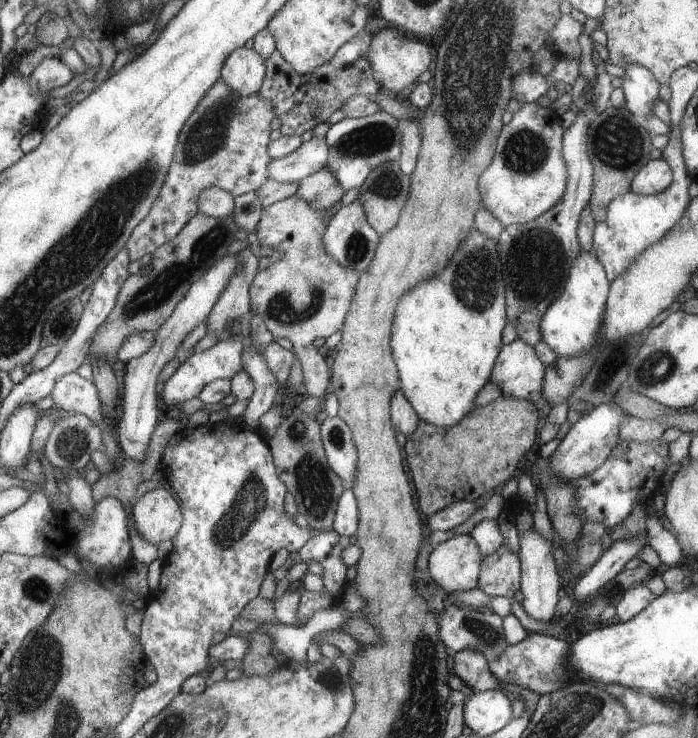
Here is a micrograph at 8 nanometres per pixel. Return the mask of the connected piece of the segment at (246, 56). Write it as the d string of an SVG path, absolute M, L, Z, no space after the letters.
M244 45L237 48L221 70L224 79L241 97L259 92L265 80L267 68L265 58L256 50Z

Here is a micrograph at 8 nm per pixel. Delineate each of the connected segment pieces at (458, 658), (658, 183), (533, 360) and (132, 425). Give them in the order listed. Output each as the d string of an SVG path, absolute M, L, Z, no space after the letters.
M462 649L453 654L455 674L474 688L474 693L496 689L499 682L490 672L489 660L483 652L474 649Z
M663 157L650 159L633 179L632 192L639 195L655 195L662 192L673 181L673 172Z
M518 338L510 344L502 346L501 352L493 366L492 378L489 381L497 384L501 390L500 396L526 399L537 405L543 422L546 422L547 415L551 410L551 404L545 399L541 391L542 383L545 380L545 370L546 367L536 355L534 347Z
M235 253L224 255L212 268L208 269L192 286L188 289L186 296L178 302L172 314L166 322L156 331L154 344L144 353L129 360L126 363L127 369L124 378L124 395L122 398L122 419L118 424L117 435L121 450L124 451L128 459L142 462L148 452L151 434L158 424L158 394L156 384L158 384L159 374L175 357L176 350L184 342L184 338L200 324L207 320L207 316L218 302L223 288L229 283L230 277L235 274L239 267L239 256Z

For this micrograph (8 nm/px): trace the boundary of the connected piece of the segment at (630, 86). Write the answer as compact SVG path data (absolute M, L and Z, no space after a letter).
M631 65L625 70L626 75L623 77L621 88L624 91L629 112L646 118L654 116L652 106L659 98L660 83L643 66Z

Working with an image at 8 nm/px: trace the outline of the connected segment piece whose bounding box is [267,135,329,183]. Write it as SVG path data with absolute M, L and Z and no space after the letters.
M308 135L294 152L270 162L268 178L281 183L301 181L325 166L328 151L325 138Z

